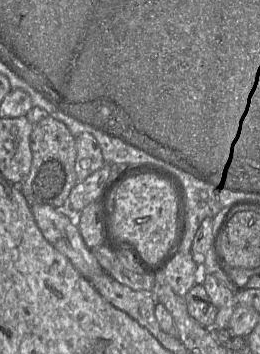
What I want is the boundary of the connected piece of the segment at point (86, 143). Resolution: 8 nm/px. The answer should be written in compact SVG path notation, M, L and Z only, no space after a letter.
M82 133L76 139L77 159L75 171L77 181L82 182L105 164L101 148L90 133Z

